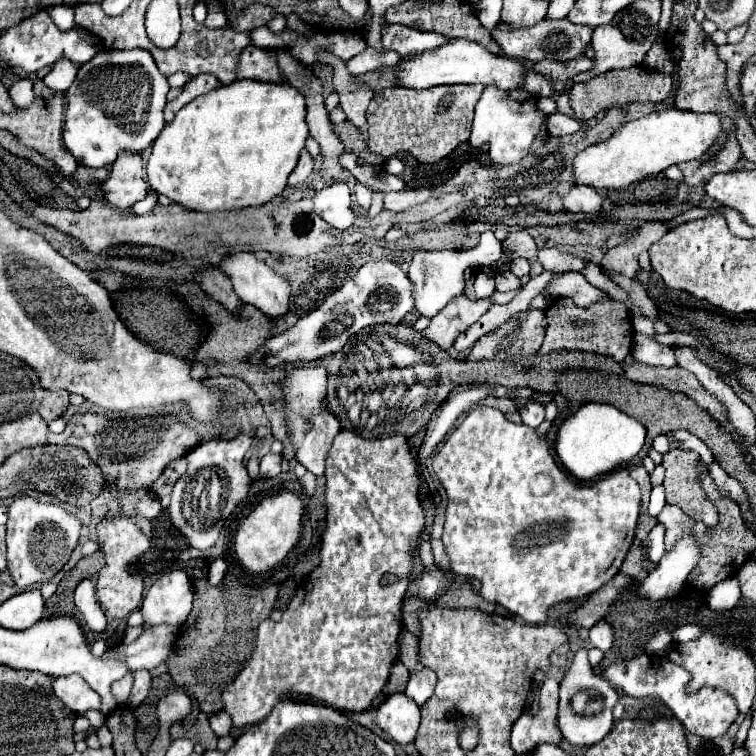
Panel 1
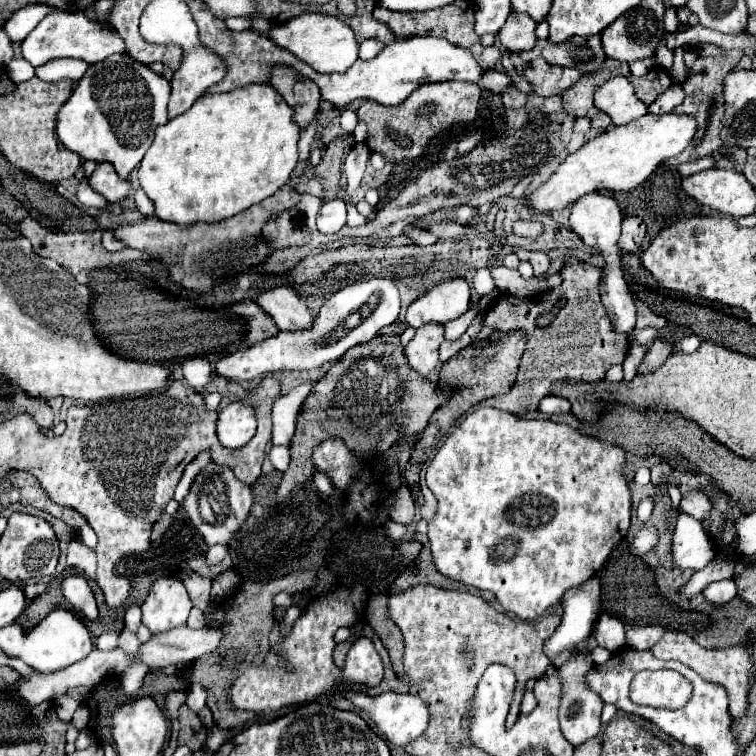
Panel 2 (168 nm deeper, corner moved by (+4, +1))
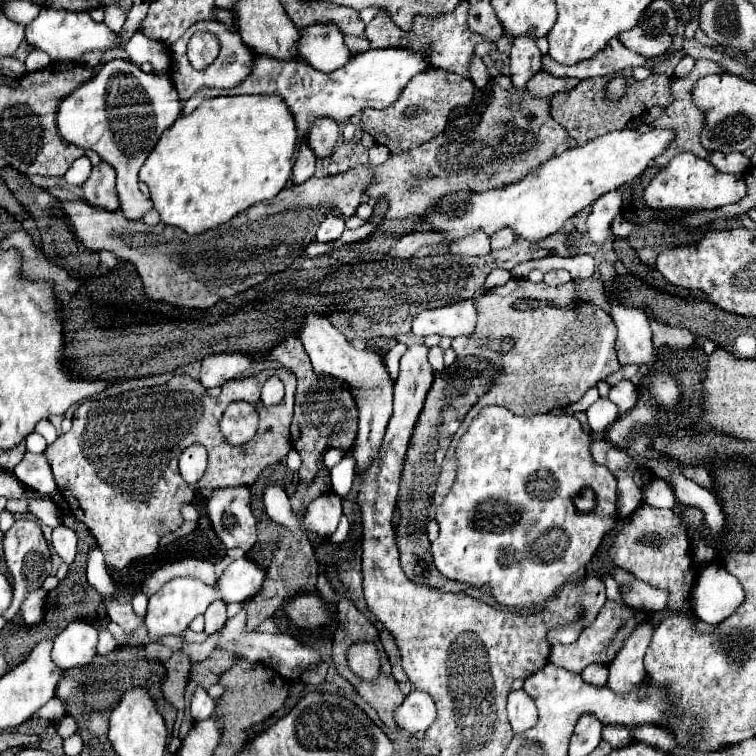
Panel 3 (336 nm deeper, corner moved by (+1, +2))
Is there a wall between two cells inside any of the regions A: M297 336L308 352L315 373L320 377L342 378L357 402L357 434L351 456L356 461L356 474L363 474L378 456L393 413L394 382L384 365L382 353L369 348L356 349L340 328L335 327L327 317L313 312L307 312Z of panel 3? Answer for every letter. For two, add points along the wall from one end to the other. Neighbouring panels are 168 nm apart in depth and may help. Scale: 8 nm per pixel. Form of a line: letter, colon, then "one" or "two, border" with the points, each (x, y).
A: one

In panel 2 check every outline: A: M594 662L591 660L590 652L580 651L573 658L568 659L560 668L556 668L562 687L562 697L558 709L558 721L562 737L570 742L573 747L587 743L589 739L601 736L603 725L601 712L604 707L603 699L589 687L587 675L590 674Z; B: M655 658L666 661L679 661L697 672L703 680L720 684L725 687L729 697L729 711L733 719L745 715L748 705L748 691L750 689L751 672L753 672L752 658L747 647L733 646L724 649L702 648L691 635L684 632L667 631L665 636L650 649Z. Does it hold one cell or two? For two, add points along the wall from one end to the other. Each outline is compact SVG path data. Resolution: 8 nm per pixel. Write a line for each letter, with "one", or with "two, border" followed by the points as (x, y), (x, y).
A: one
B: one

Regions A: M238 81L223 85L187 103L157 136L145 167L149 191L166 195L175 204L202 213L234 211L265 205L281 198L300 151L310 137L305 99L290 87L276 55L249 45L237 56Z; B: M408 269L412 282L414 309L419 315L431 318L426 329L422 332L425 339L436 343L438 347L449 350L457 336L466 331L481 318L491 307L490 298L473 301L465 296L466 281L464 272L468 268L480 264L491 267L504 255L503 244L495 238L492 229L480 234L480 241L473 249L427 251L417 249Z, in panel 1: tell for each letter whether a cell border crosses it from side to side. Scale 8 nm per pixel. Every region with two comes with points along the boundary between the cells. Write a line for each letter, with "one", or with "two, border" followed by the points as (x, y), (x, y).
A: two, border (238, 79), (251, 78), (286, 83)
B: two, border (464, 294), (453, 298), (431, 318)

